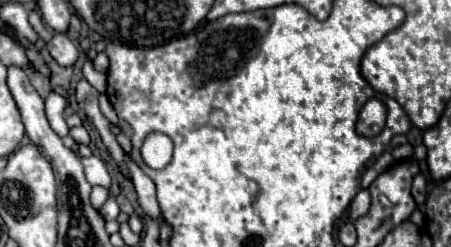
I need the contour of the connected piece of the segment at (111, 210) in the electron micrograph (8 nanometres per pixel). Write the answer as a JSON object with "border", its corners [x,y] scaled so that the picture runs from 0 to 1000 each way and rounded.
{"border":[[[255,802],[244,810],[244,818],[235,818],[222,846],[222,862],[235,895],[257,891],[266,862],[266,842],[257,822]]]}

